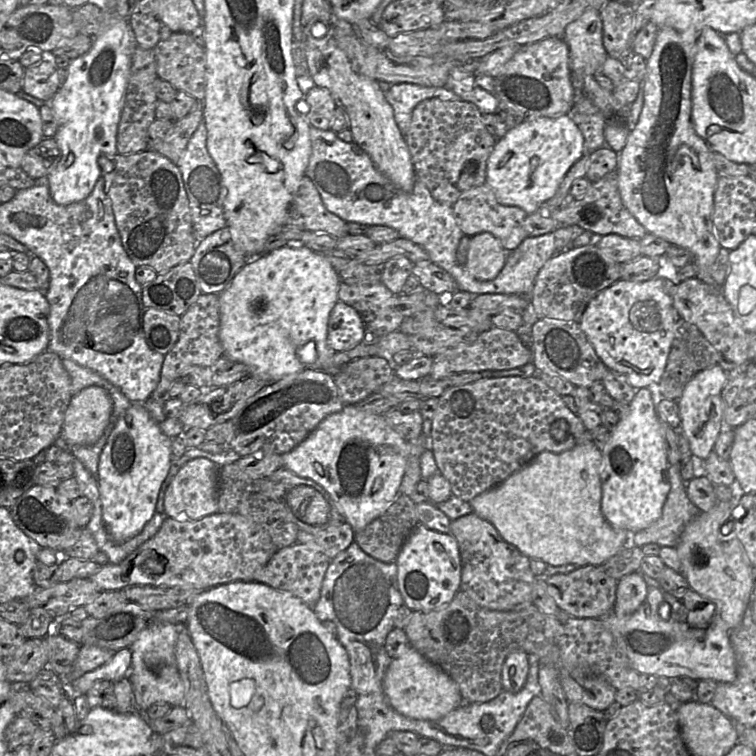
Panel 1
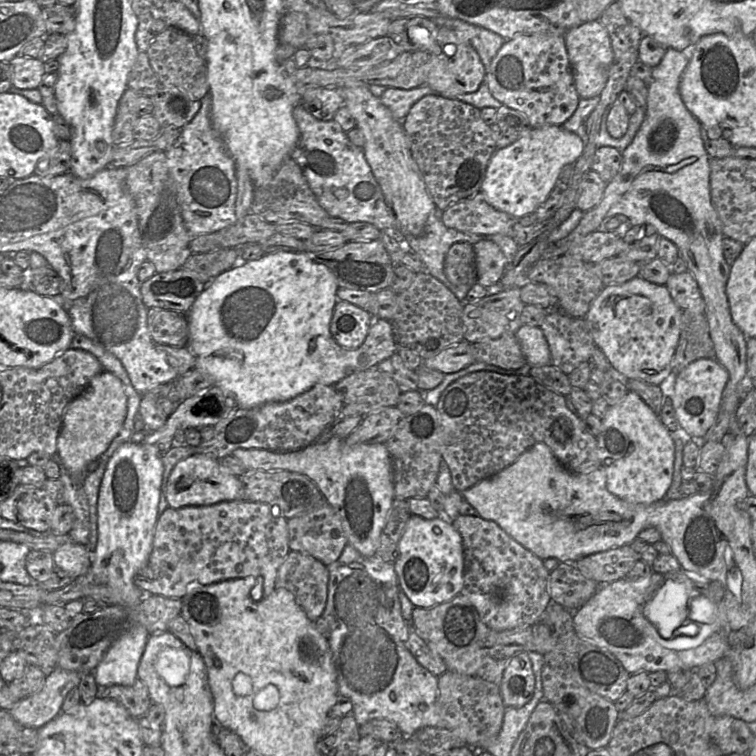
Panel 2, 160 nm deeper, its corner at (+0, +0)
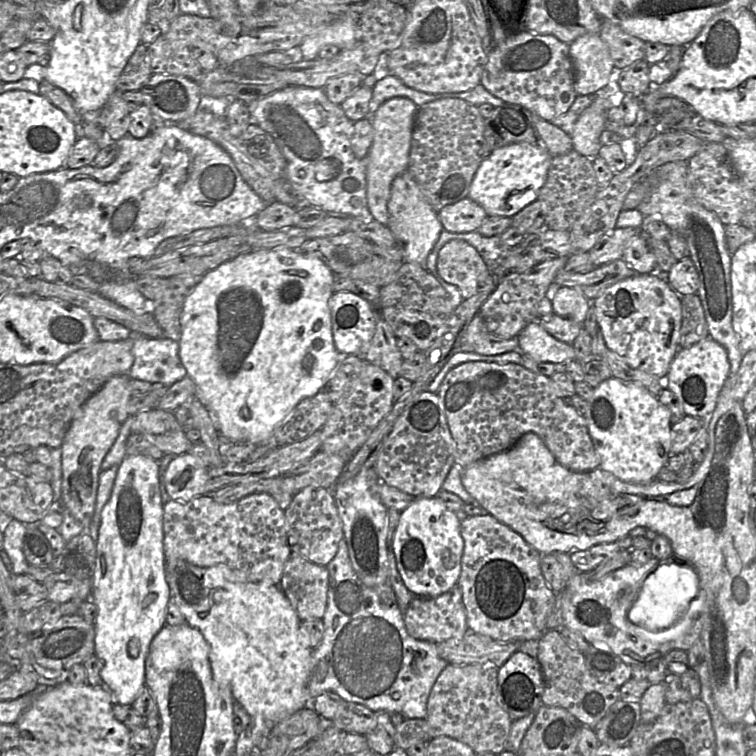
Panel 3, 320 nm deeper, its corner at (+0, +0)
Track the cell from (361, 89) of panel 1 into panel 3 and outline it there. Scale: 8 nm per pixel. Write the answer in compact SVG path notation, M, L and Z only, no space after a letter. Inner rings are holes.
M408 171L397 176L392 183L388 212L387 227L402 249L405 263L415 263L424 268L427 257L437 243L443 227L438 212L426 201Z

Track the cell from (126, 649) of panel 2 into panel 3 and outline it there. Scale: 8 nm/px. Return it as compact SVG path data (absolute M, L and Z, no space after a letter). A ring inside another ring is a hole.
M143 455L125 456L118 467L111 496L102 509L96 540L90 595L97 607L94 653L102 663L102 681L110 686L115 701L124 706L131 706L145 685L145 661L153 638L166 624L166 608L170 599L163 547L164 504L161 501L158 472L157 460Z

